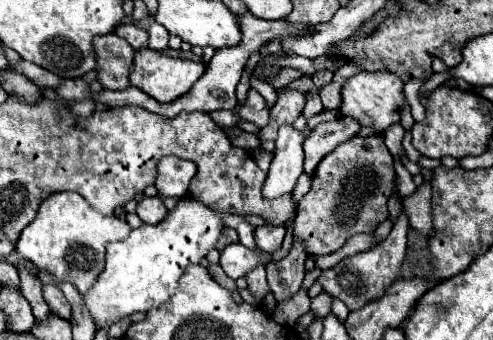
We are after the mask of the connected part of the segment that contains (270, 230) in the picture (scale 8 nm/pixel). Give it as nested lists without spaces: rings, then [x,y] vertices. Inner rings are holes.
[[[274,224],[258,226],[254,232],[256,246],[268,254],[274,254],[276,250],[280,250],[284,236],[286,236],[286,226],[274,226]]]

